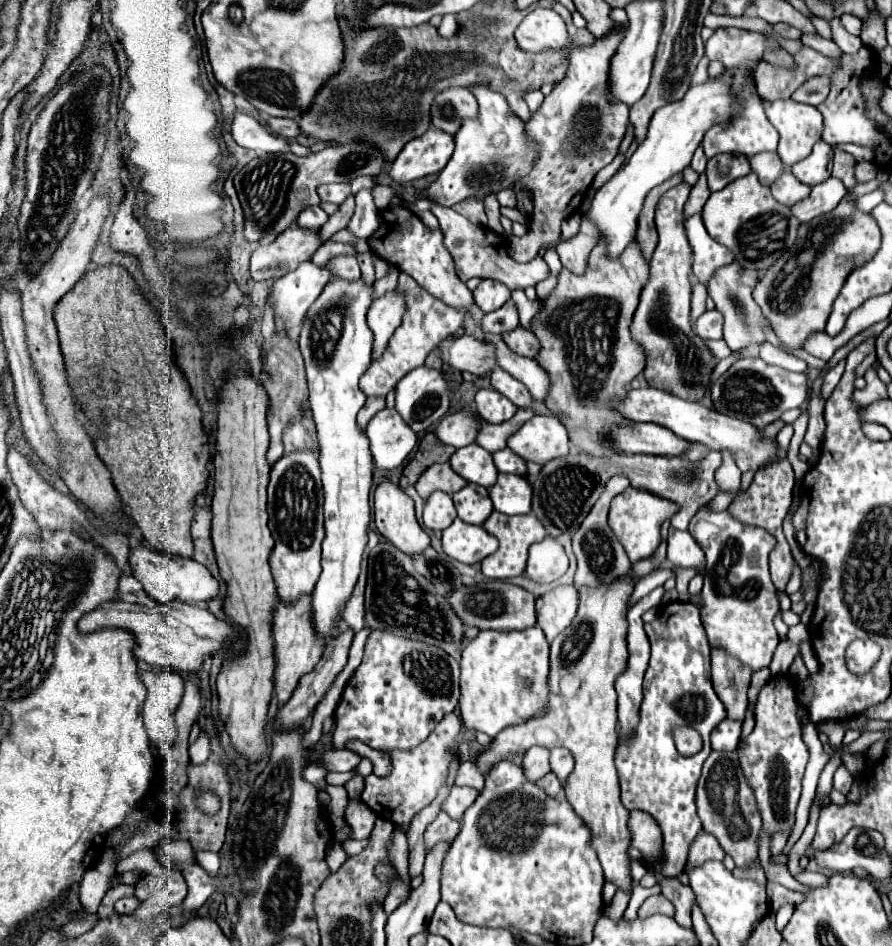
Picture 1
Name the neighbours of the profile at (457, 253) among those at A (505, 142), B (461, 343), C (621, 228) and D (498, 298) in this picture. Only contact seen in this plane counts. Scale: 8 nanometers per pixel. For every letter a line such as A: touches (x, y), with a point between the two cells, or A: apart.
A: touches (443, 205)
B: apart
C: apart
D: touches (499, 282)

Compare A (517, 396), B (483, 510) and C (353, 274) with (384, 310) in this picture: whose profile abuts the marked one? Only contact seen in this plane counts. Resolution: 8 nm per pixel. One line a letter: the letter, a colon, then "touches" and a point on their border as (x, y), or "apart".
A: apart
B: apart
C: apart

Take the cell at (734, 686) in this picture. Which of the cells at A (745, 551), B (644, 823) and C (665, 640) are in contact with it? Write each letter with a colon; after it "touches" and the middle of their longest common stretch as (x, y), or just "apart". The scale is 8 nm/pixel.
A: touches (734, 657)
B: apart
C: touches (713, 687)

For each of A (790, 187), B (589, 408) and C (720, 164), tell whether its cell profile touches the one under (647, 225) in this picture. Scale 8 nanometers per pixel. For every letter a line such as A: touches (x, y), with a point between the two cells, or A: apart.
A: apart
B: touches (641, 251)
C: apart

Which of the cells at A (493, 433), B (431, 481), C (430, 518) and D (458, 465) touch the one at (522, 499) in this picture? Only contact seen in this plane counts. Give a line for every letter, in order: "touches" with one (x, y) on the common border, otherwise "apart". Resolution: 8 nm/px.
A: apart
B: apart
C: apart
D: touches (495, 481)

